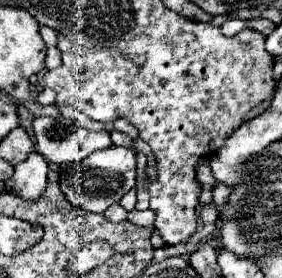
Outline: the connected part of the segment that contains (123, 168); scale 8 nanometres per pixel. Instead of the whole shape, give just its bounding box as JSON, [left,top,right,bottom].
[59,146,135,212]

